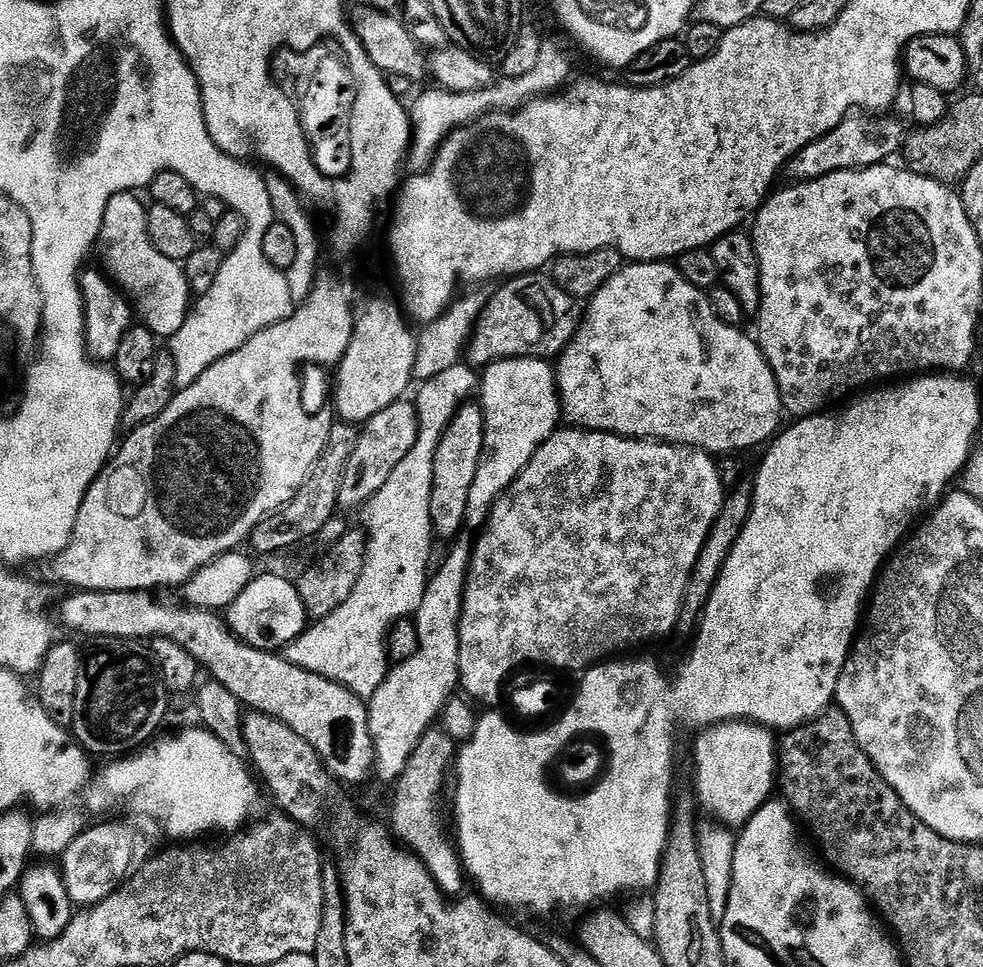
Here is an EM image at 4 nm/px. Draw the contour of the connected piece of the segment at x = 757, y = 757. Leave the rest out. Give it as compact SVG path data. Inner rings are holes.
M727 720L724 724L714 724L711 728L703 729L699 733L700 736L696 740L696 792L694 791L694 799L698 805L699 811L704 812L712 820L717 820L720 824L725 824L728 828L739 830L747 824L749 818L762 805L767 804L770 797L773 795L774 789L778 784L778 740L769 729L762 727L760 724L750 724L747 720Z

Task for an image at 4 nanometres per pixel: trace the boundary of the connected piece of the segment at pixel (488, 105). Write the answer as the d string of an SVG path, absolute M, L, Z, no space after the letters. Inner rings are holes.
M505 79L504 84L493 83L491 88L474 90L470 94L458 94L443 90L424 92L416 100L416 105L411 105L410 119L412 122L412 143L408 149L407 167L412 170L424 170L431 164L436 151L442 146L444 139L455 130L466 124L473 124L483 116L492 112L506 112L515 110L521 104L533 99L534 92L527 88L523 79Z

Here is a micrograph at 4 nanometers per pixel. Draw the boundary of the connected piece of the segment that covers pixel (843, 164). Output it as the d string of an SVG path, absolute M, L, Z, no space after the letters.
M849 114L838 126L834 126L834 130L830 130L822 138L818 138L814 142L810 142L810 146L806 146L796 156L793 156L786 165L786 172L792 175L793 181L813 180L814 178L822 178L826 174L834 174L842 170L854 170L855 168L869 168L875 164L882 164L893 159L892 155L899 153L904 147L906 139L906 131L896 120L884 120L880 114Z

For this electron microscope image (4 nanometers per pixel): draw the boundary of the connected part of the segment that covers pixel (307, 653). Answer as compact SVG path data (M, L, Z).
M461 362L419 385L420 393L414 397L418 418L414 450L398 462L386 486L382 486L382 490L378 490L378 494L374 494L362 509L362 528L366 533L364 565L354 590L350 590L350 598L346 598L334 614L326 614L326 618L309 623L303 634L283 649L284 659L294 666L341 684L365 702L371 700L378 686L382 686L388 677L389 633L400 620L415 617L418 606L422 606L434 541L430 522L434 454L446 426L471 397L468 395L471 392L473 395L477 384L477 369Z

